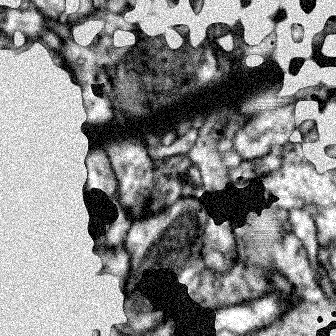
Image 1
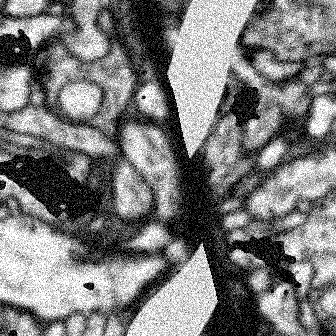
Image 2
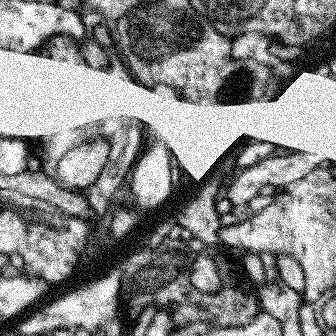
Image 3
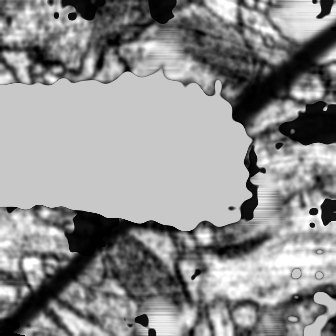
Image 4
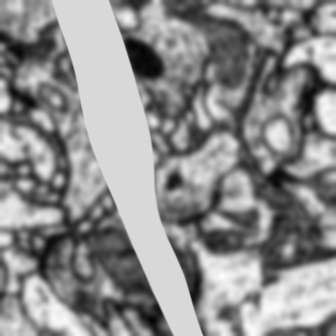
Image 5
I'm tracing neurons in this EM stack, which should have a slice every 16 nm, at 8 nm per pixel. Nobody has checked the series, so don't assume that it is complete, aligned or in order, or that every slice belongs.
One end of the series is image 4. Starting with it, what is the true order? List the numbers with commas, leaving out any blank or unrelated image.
4, 1, 2, 3, 5

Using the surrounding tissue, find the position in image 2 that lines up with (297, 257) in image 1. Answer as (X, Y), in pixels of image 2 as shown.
(283, 300)

